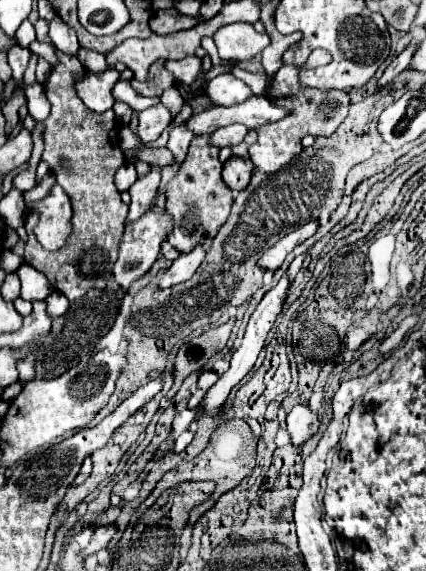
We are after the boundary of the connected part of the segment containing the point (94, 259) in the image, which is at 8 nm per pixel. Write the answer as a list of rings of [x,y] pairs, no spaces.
[[[60,53],[60,63],[52,67],[44,91],[52,105],[50,115],[44,125],[44,155],[50,171],[56,175],[56,181],[64,187],[64,191],[72,199],[74,207],[74,231],[60,251],[44,251],[40,243],[36,243],[34,235],[28,233],[28,241],[24,247],[24,261],[34,269],[42,271],[50,285],[64,293],[68,301],[76,301],[86,295],[90,287],[104,287],[112,277],[110,271],[118,259],[118,247],[124,233],[124,215],[128,213],[128,205],[122,203],[120,193],[114,187],[114,173],[118,167],[126,163],[126,157],[118,145],[118,119],[112,109],[104,113],[94,113],[84,107],[82,99],[76,95],[72,87],[74,75],[82,73],[82,63],[76,55]]]

